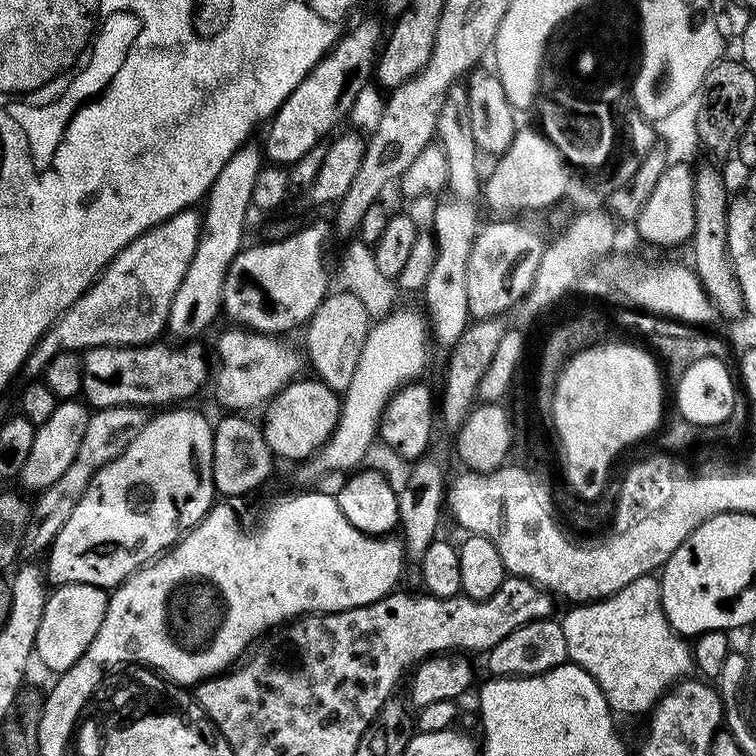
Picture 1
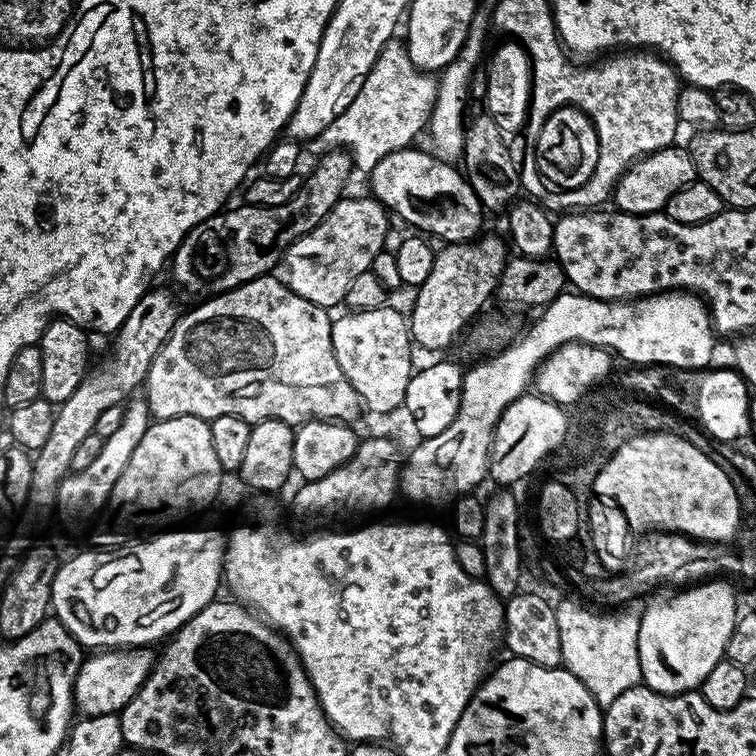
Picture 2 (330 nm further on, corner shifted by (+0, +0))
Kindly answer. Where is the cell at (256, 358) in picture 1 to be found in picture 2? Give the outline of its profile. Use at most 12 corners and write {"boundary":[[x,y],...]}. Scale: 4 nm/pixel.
{"boundary":[[259,276],[181,315],[156,420],[352,422],[329,309]]}

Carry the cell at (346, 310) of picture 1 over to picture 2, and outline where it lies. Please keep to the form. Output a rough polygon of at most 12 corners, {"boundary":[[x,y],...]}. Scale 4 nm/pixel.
{"boundary":[[393,306],[332,321],[334,358],[363,407],[392,412],[414,371]]}

